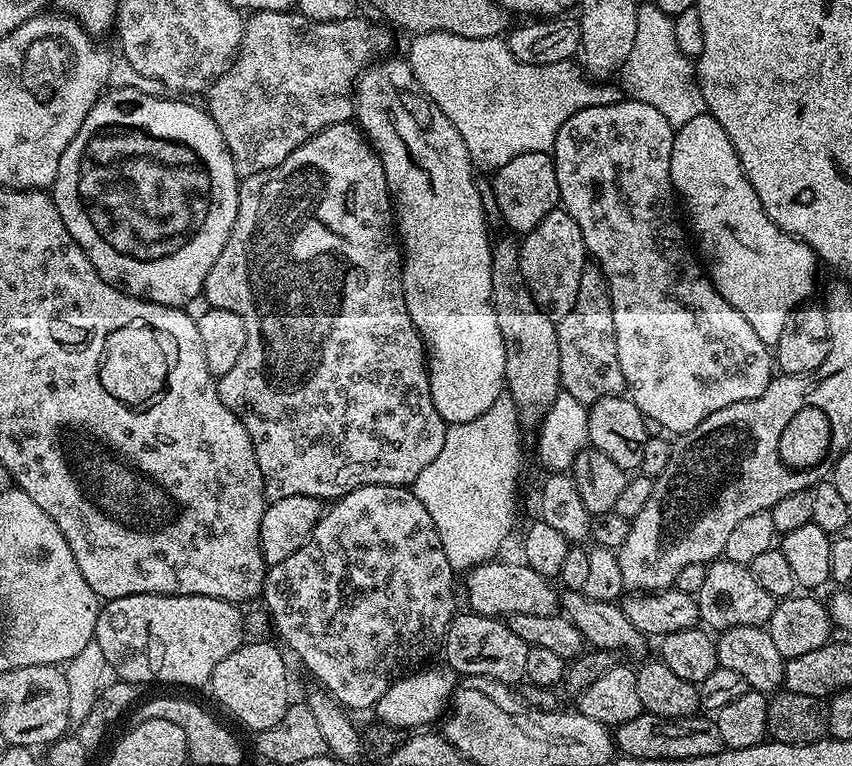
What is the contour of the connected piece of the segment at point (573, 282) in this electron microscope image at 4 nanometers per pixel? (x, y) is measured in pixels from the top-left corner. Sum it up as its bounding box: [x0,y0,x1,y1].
[519,206,590,321]

